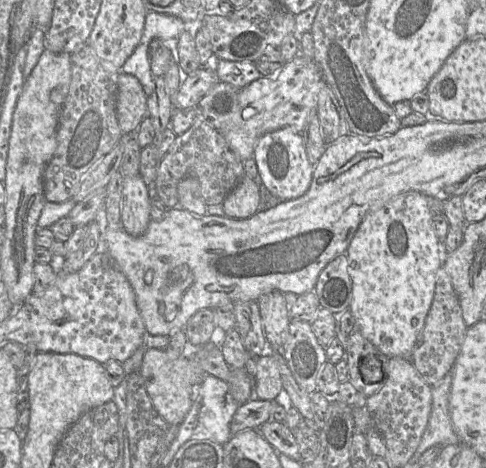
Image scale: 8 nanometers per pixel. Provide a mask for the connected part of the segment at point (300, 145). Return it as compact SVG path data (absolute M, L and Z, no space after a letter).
M284 127L264 134L257 141L253 158L266 189L283 201L304 195L312 181L314 166L310 163L300 132Z

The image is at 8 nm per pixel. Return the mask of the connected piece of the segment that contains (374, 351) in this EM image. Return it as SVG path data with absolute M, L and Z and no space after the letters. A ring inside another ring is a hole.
M359 330L351 333L346 344L346 359L348 364L348 380L356 390L365 397L377 393L385 384L388 356L381 353L371 342L361 334ZM374 355L382 363L384 377L379 382L366 382L360 370L362 358Z

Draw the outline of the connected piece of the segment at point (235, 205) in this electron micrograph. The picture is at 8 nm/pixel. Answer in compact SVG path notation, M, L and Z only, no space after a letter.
M245 175L223 201L223 209L228 218L246 219L259 211L259 204L259 186Z

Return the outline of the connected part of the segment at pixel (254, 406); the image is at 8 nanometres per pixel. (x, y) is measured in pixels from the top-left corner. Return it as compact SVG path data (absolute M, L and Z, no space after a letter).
M250 400L239 405L230 423L232 435L244 430L259 430L262 424L271 420L276 405L275 400Z

